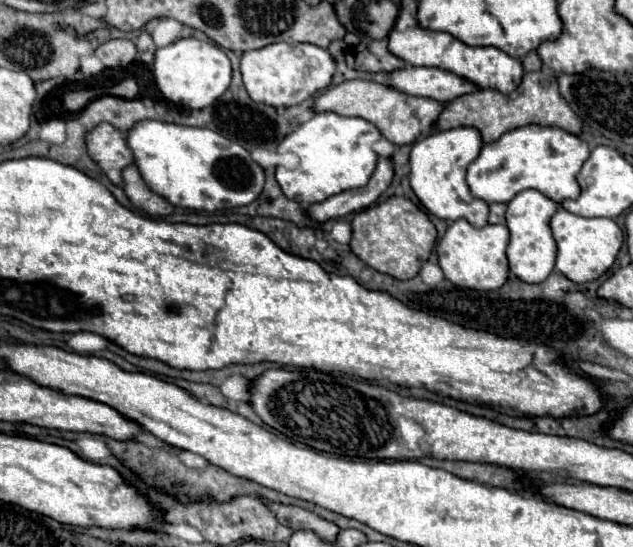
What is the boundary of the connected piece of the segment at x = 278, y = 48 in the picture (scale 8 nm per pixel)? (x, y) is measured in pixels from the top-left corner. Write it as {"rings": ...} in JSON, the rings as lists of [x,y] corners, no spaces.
{"rings":[[[272,43],[262,49],[244,51],[240,59],[240,73],[244,87],[256,103],[270,107],[290,107],[324,91],[336,71],[332,55],[312,43]]]}

